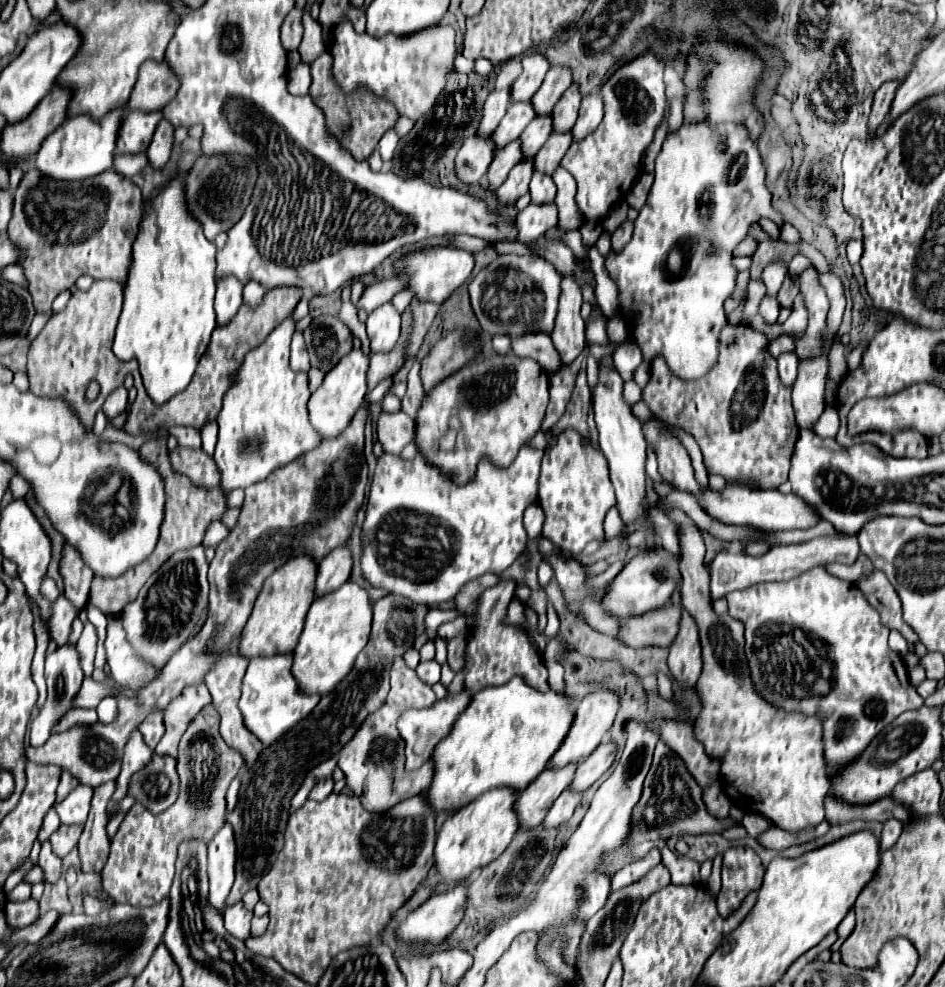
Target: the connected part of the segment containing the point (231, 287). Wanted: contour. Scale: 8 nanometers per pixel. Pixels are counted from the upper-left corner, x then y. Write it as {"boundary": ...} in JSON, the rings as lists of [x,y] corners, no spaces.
{"boundary":[[[223,278],[217,282],[217,296],[215,296],[215,314],[217,326],[225,326],[237,314],[241,306],[241,292],[243,284],[237,278]]]}

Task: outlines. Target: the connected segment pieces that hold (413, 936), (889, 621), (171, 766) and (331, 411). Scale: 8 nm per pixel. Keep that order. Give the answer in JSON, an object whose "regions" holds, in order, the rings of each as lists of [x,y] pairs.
{"regions":[[[[457,882],[443,894],[433,894],[425,904],[407,916],[397,936],[411,944],[437,944],[445,940],[465,914],[467,884]]],[[[875,570],[871,576],[861,580],[857,586],[865,594],[867,602],[881,614],[881,624],[901,632],[901,636],[911,644],[919,642],[917,634],[903,622],[903,618],[901,618],[901,600],[899,600],[895,588],[891,586],[891,582],[885,578],[883,572]]],[[[153,754],[153,762],[131,780],[131,796],[153,814],[161,814],[177,800],[179,778],[175,762],[167,756]]],[[[351,350],[341,362],[325,374],[323,384],[311,394],[309,400],[309,420],[317,432],[323,434],[323,438],[335,438],[349,426],[355,410],[361,406],[363,396],[367,392],[367,368],[369,368],[369,356],[363,354],[361,350]]]]}

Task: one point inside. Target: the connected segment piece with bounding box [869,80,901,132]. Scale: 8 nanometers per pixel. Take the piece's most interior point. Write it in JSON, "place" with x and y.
{"place":[884,96]}

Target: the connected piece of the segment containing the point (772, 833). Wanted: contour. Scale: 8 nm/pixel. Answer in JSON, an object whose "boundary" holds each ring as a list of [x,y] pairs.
{"boundary":[[[821,822],[819,826],[813,826],[809,830],[801,830],[801,832],[787,832],[787,830],[781,830],[777,826],[771,826],[767,832],[763,832],[761,836],[757,836],[757,842],[767,848],[767,850],[785,850],[789,846],[795,846],[795,844],[803,844],[803,842],[809,842],[809,840],[815,840],[815,838],[821,838],[825,836],[825,832],[829,830],[829,822]]]}

